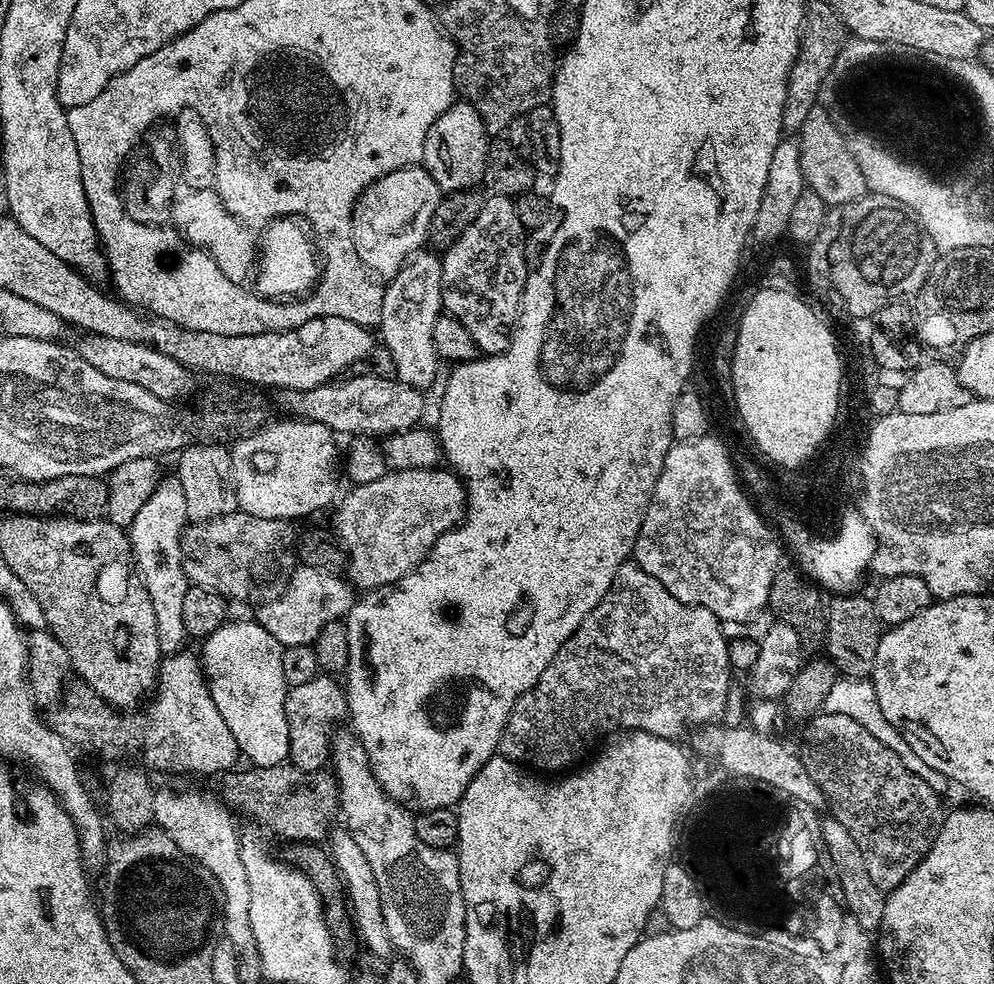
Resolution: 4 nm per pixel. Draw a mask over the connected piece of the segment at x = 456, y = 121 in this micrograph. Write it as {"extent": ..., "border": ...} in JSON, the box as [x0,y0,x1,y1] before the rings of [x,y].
{"extent":[422,102,490,193],"border":[[[453,102],[442,114],[442,118],[430,126],[430,134],[426,134],[422,166],[432,175],[441,193],[475,189],[479,185],[476,183],[485,179],[488,170],[489,143],[490,135],[474,106]]]}

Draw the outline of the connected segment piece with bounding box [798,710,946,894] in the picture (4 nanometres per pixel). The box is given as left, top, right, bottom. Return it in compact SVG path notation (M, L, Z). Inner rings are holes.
M821 710L803 725L804 728L804 741L801 742L800 748L798 747L798 755L804 761L806 770L810 774L810 778L814 778L814 782L822 790L825 801L830 805L832 804L831 815L836 818L838 823L846 828L847 833L854 838L855 845L858 846L862 862L866 866L866 874L870 878L870 882L874 884L882 893L892 892L897 886L903 882L904 879L910 874L910 870L914 870L914 866L918 864L920 859L928 853L930 846L934 842L934 838L940 829L940 823L944 821L946 812L945 809L940 809L940 800L942 800L941 793L936 792L929 786L918 774L914 774L903 765L902 758L898 756L892 749L888 749L882 742L878 741L866 727L860 725L855 721L854 717L847 716L839 710Z

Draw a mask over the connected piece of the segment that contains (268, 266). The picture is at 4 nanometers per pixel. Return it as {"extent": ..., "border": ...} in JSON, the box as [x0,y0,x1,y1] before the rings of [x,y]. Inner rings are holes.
{"extent":[242,212,328,306],"border":[[[277,212],[275,215],[276,218],[272,220],[272,226],[266,234],[264,248],[261,248],[260,253],[257,254],[262,262],[262,274],[244,278],[242,298],[250,298],[250,294],[254,294],[256,290],[262,298],[272,298],[274,294],[288,292],[290,298],[286,298],[286,300],[290,302],[290,306],[300,305],[300,302],[304,302],[304,294],[310,292],[312,286],[316,282],[320,282],[322,272],[327,271],[328,257],[324,256],[323,243],[316,230],[316,225],[306,214]],[[287,256],[288,265],[280,268],[280,260],[286,259]]]}

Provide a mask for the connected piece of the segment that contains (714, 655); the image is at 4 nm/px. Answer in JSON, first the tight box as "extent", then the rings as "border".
{"extent":[499,562,730,774],"border":[[[625,562],[618,570],[618,574],[614,578],[610,590],[602,598],[602,602],[598,602],[598,606],[594,606],[594,610],[590,610],[590,614],[586,614],[586,618],[580,623],[578,630],[574,630],[572,637],[558,650],[558,654],[550,662],[550,666],[546,666],[546,670],[542,670],[542,678],[538,678],[534,687],[526,694],[522,694],[522,698],[518,698],[518,702],[510,710],[504,733],[500,736],[499,755],[506,757],[507,760],[514,760],[521,766],[527,766],[529,769],[539,770],[544,774],[556,774],[559,773],[556,772],[559,768],[569,767],[568,769],[571,769],[573,767],[571,764],[596,739],[599,741],[601,738],[621,730],[649,732],[670,740],[680,738],[684,728],[690,727],[691,724],[708,726],[719,721],[716,719],[723,714],[724,707],[728,704],[728,675],[730,675],[728,667],[729,637],[724,636],[724,632],[720,628],[723,628],[722,621],[713,612],[699,608],[696,604],[678,602],[678,598],[674,598],[674,594],[670,594],[670,590],[666,590],[666,586],[662,586],[662,582],[658,582],[658,578],[646,574],[646,570],[642,570],[634,562]]]}

